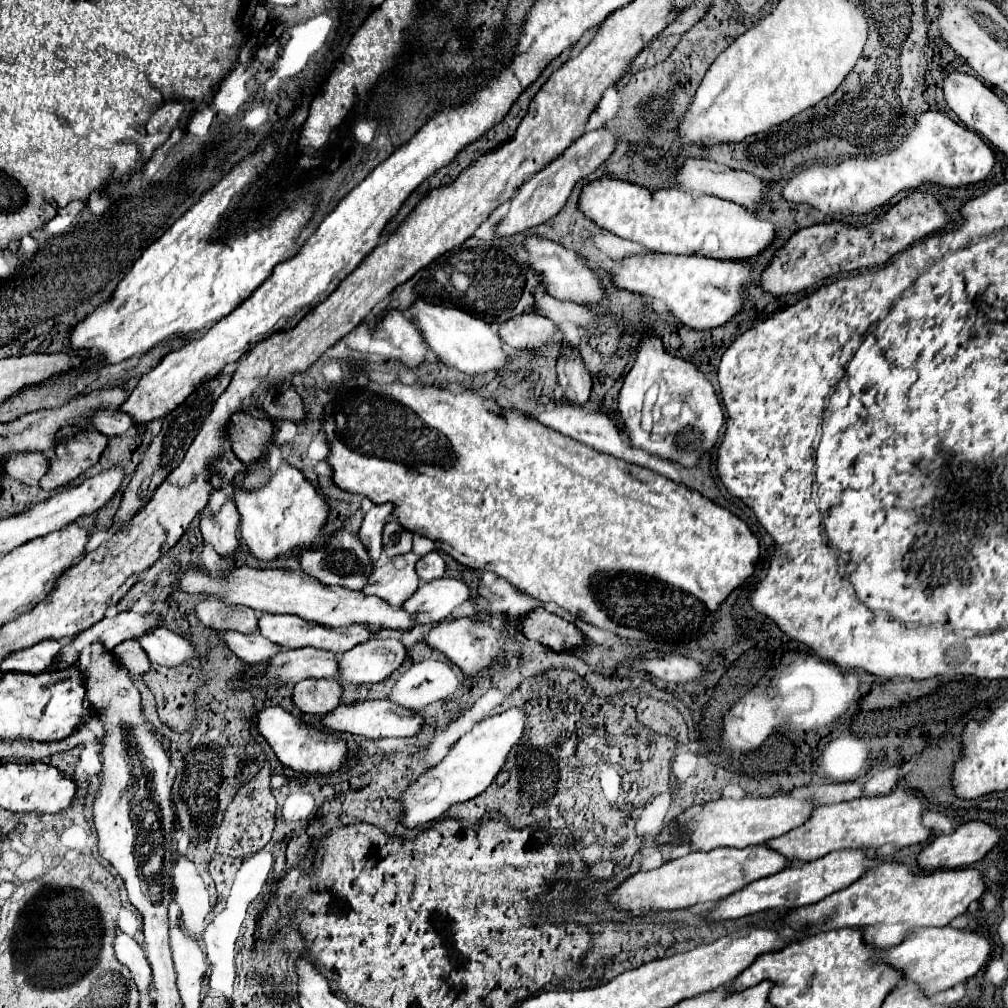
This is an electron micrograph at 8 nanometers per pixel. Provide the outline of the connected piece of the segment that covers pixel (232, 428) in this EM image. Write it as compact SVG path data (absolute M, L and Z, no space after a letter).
M249 411L233 413L225 431L233 453L247 465L253 465L273 439L273 423Z

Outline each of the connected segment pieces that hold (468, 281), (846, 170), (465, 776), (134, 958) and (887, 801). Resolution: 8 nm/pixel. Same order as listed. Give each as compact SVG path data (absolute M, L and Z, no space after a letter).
M471 237L461 243L461 247L453 247L415 273L407 283L399 285L395 289L397 299L391 301L389 307L397 307L407 313L415 299L425 299L429 303L465 309L489 325L499 325L513 315L533 313L533 289L537 287L541 287L541 283L523 253L513 247L499 247L493 241L479 241Z
M939 111L923 113L895 151L845 159L843 163L833 165L803 167L785 183L781 197L795 205L805 203L825 215L867 215L887 205L899 191L917 189L921 185L965 187L969 183L977 183L991 173L995 163L993 151L977 133Z
M509 709L501 715L487 717L473 725L471 731L467 731L443 757L437 765L433 765L429 771L421 773L399 797L403 815L399 817L399 823L405 829L415 829L417 825L425 825L431 821L437 821L445 811L449 811L451 805L465 803L479 793L483 793L499 773L499 769L505 763L507 753L511 747L521 739L525 729L525 711L523 709Z
M115 929L115 941L113 941L115 957L131 971L137 987L141 993L151 993L151 967L145 959L143 949L137 945L137 941L129 935L125 935L121 929Z
M897 789L881 797L861 797L845 803L817 807L801 827L777 839L769 839L765 845L771 845L781 855L785 855L789 865L807 863L841 849L879 849L883 845L909 847L923 843L931 835L931 831L921 823L923 811L925 807L917 795L907 797L901 789Z

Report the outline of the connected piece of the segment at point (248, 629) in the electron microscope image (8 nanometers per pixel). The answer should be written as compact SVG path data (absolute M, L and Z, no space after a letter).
M205 599L195 607L197 619L215 631L235 629L239 633L253 633L257 631L257 613L245 605L227 607L217 599Z

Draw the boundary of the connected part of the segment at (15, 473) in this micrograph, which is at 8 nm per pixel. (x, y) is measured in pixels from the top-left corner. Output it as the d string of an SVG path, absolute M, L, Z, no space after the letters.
M19 451L17 455L9 453L1 457L1 461L3 471L19 481L39 481L49 469L49 461L43 457L41 451Z

